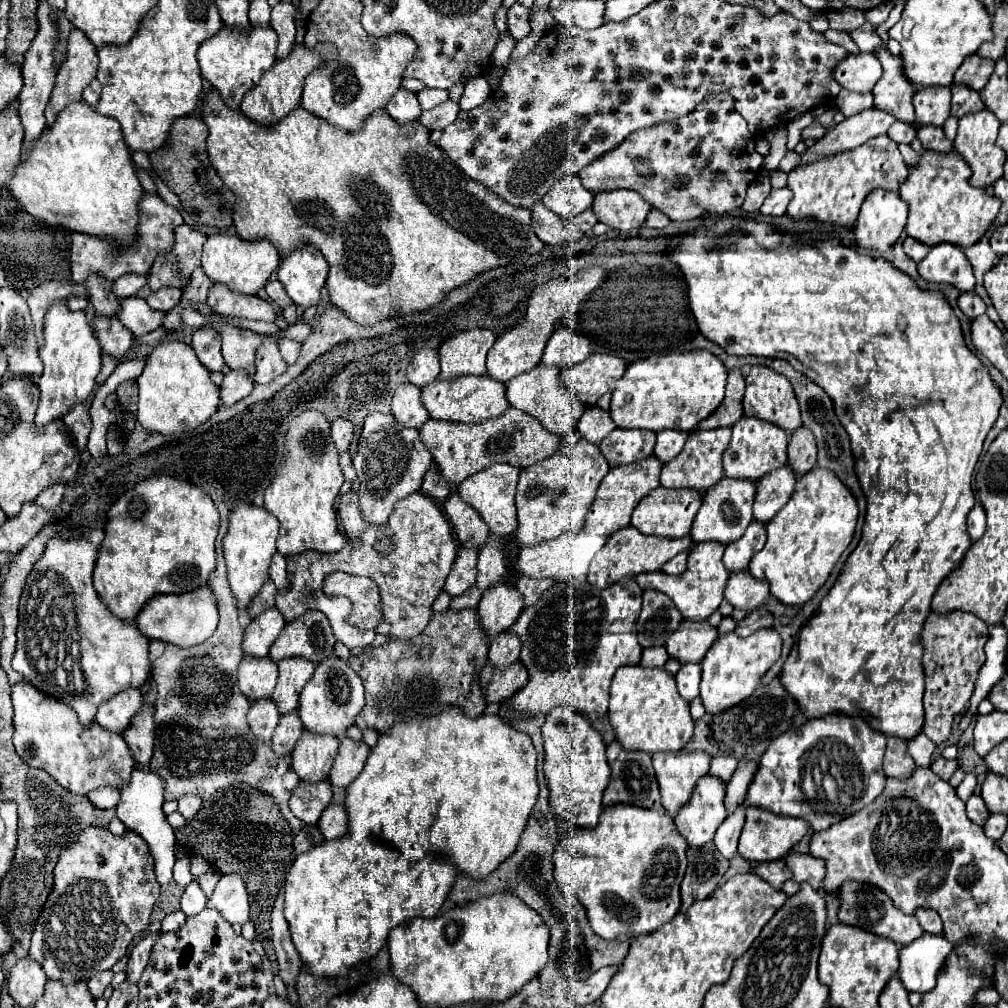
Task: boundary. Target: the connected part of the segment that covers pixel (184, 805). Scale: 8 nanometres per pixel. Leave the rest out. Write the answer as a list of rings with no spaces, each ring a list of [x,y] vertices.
[[[184,796],[178,800],[178,812],[184,814],[186,820],[192,820],[200,810],[200,806],[202,806],[202,800],[198,796]]]

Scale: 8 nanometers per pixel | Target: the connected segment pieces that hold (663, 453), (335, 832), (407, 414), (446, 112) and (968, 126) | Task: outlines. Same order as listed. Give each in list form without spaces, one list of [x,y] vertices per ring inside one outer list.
[[[664,430],[658,434],[656,438],[656,446],[654,446],[654,456],[660,458],[660,462],[668,462],[672,460],[676,454],[680,454],[684,442],[686,442],[688,434],[678,432],[678,430]]]
[[[330,804],[318,822],[318,828],[324,836],[324,840],[334,840],[334,838],[342,838],[348,832],[348,818],[344,812],[344,806],[340,804]]]
[[[412,384],[398,386],[392,396],[392,414],[400,424],[420,428],[428,420],[428,410],[420,400],[420,388]]]
[[[448,100],[448,102],[444,102],[444,104],[440,104],[440,106],[432,108],[432,110],[422,112],[422,116],[420,116],[420,124],[426,126],[428,130],[438,130],[438,128],[444,128],[444,126],[452,124],[452,122],[456,120],[458,112],[460,112],[458,102]]]
[[[980,110],[976,114],[968,114],[968,116],[960,118],[958,134],[954,138],[954,150],[972,168],[970,184],[976,186],[976,188],[990,188],[1002,176],[1002,166],[1006,162],[1006,154],[1004,154],[1004,150],[1000,150],[996,146],[998,128],[1000,128],[1000,122],[998,122],[996,116],[992,116],[990,110]]]

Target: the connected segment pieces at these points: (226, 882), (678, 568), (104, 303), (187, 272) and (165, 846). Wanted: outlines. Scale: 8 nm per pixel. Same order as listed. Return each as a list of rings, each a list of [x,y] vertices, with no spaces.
[[[238,874],[222,876],[206,906],[218,910],[230,924],[246,924],[250,920],[246,886]]]
[[[680,552],[680,554],[676,554],[674,558],[670,558],[660,570],[664,572],[664,574],[682,574],[684,570],[686,570],[686,558],[688,558],[688,552]]]
[[[90,274],[84,286],[88,290],[88,298],[94,304],[98,316],[114,316],[120,310],[120,300],[112,292],[114,282],[108,282],[100,274]]]
[[[188,224],[178,226],[174,230],[174,244],[170,252],[164,256],[158,256],[158,260],[150,270],[150,276],[148,276],[150,290],[156,292],[166,286],[184,288],[192,272],[200,266],[204,242],[206,242],[206,236],[192,230]]]
[[[140,768],[132,772],[130,782],[122,788],[120,792],[120,802],[116,806],[116,816],[122,820],[122,824],[130,830],[136,832],[138,836],[142,836],[146,840],[146,844],[150,846],[150,852],[154,856],[154,872],[156,872],[156,880],[158,884],[168,884],[172,880],[172,866],[174,866],[174,830],[168,824],[164,812],[162,812],[162,804],[164,804],[164,782],[158,774],[154,772],[142,772]]]

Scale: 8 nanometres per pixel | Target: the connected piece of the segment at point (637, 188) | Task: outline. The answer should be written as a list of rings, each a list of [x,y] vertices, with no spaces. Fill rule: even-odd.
[[[720,92],[702,102],[696,108],[696,112],[682,116],[672,124],[658,124],[648,130],[636,130],[618,148],[588,164],[580,172],[580,180],[582,186],[592,194],[616,188],[634,190],[642,198],[646,198],[654,208],[664,212],[670,220],[684,222],[696,218],[726,216],[732,210],[740,208],[750,182],[756,180],[760,170],[762,156],[754,150],[754,136],[750,138],[744,118],[734,112],[734,100],[726,92]]]

